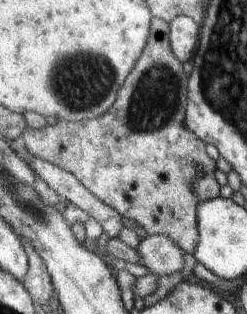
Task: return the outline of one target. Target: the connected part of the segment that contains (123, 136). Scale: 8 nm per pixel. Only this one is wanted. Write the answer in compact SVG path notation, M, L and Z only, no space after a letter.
M152 17L144 51L107 112L77 122L59 119L57 124L42 129L27 127L19 141L31 155L68 170L95 198L116 210L122 218L141 224L149 236L167 237L184 253L192 254L199 238L197 205L219 197L220 184L214 179L216 161L207 155L206 144L186 127L187 74L171 50L169 33L169 23Z

